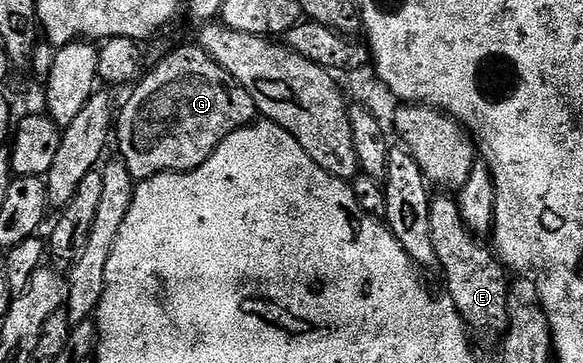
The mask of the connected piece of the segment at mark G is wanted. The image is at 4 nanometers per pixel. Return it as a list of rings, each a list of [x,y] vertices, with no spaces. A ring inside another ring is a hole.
[[[198,44],[192,46],[180,46],[177,50],[172,50],[156,67],[149,69],[147,73],[141,77],[140,81],[131,87],[129,96],[118,110],[118,117],[114,123],[114,142],[120,145],[119,157],[122,159],[124,166],[130,172],[133,180],[143,180],[145,178],[153,178],[159,174],[185,174],[187,170],[197,170],[202,164],[206,164],[206,160],[218,148],[218,144],[222,144],[222,140],[226,136],[230,136],[236,130],[241,130],[244,126],[251,126],[257,121],[258,111],[254,100],[250,96],[250,92],[246,92],[246,88],[242,88],[242,84],[238,80],[234,80],[234,76],[230,76],[230,72],[226,72],[226,68],[222,68],[213,60],[212,55],[207,54],[205,50]]]

